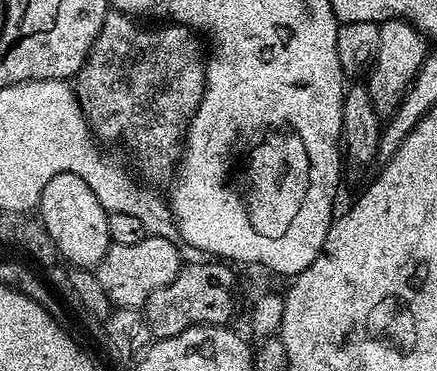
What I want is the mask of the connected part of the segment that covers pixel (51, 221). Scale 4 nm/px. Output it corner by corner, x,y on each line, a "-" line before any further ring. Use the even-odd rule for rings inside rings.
59,174
42,188
38,218
56,245
59,257
72,268
95,268
106,256
112,242
108,231
108,211
98,204
98,196
90,192
90,184
82,176

